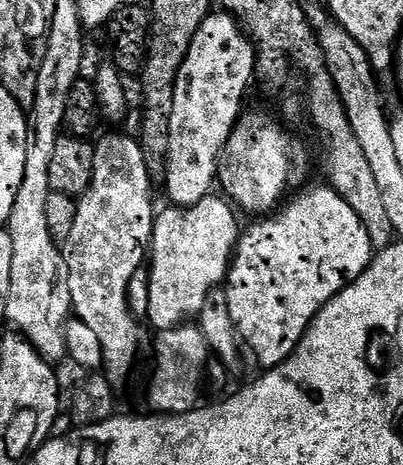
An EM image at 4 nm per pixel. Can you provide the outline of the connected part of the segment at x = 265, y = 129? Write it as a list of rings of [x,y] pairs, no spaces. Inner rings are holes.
[[[252,114],[249,118],[247,115],[237,122],[224,146],[218,182],[221,187],[224,185],[223,193],[241,211],[253,210],[256,216],[264,216],[275,211],[289,197],[288,186],[299,180],[300,166],[307,162],[308,154],[303,144],[291,138],[278,123],[260,114]]]

